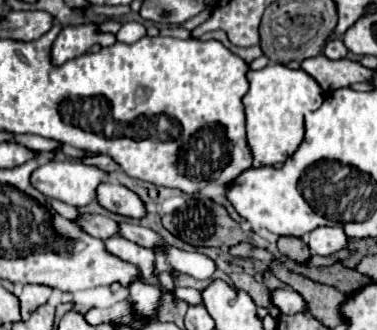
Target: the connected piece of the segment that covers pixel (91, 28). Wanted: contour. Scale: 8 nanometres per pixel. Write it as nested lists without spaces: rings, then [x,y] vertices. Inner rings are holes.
[[[81,24],[81,26],[67,26],[61,30],[61,34],[53,42],[51,60],[53,64],[63,64],[71,58],[77,58],[85,54],[93,44],[111,46],[117,38],[114,34],[101,34],[97,32],[95,24]]]

